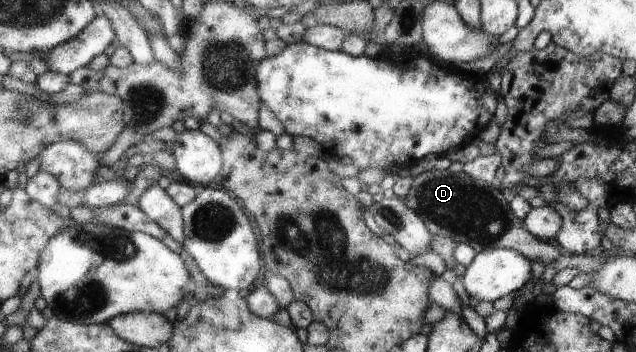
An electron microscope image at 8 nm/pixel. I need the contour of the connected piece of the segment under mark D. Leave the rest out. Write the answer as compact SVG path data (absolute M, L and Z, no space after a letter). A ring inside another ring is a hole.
M431 169L412 178L412 185L407 196L403 199L405 204L414 212L415 215L425 223L432 235L445 236L449 240L459 244L471 245L476 252L485 249L513 249L517 250L529 258L529 260L538 260L543 265L551 266L559 258L559 248L551 242L547 242L533 236L528 230L525 230L522 220L517 218L510 209L509 199L497 189L496 185L490 185L486 182L471 178L463 171L452 173L449 169Z

